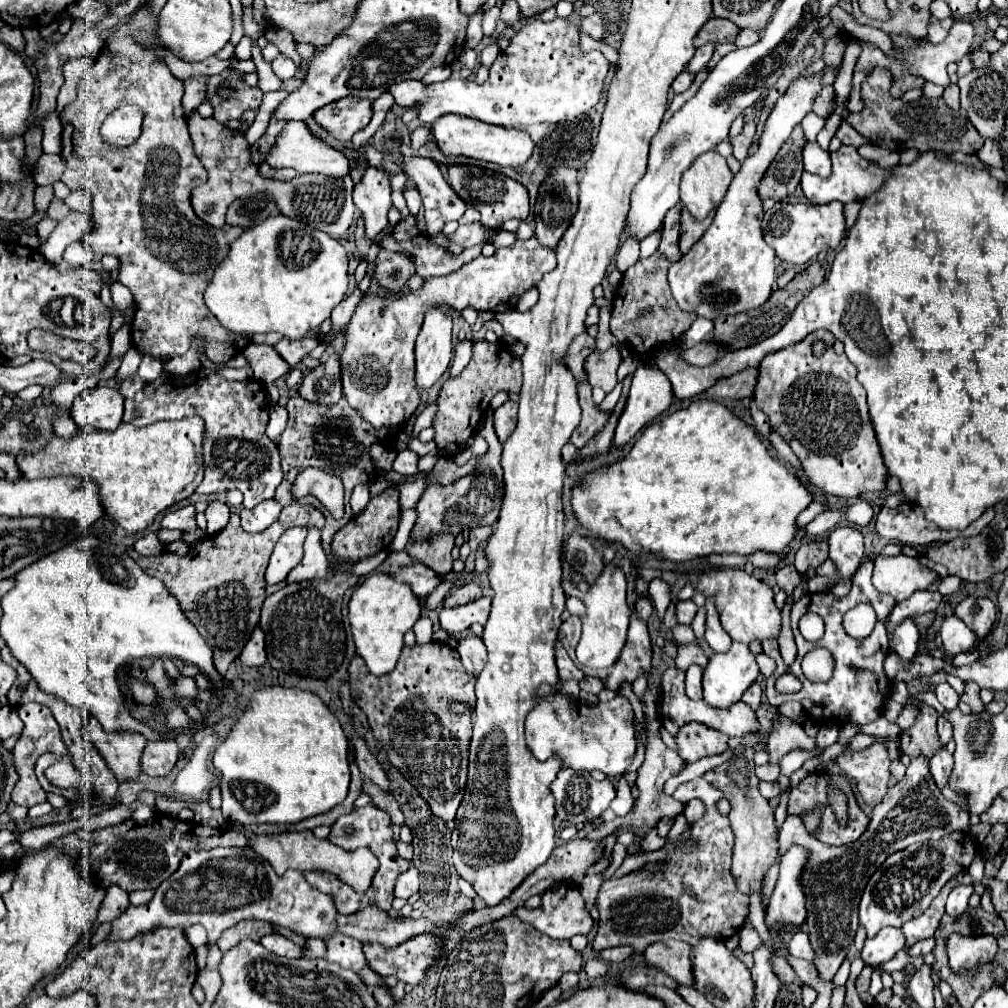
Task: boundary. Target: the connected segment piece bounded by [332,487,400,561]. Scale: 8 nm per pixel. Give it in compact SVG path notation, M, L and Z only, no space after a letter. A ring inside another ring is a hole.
M386 489L382 491L380 495L372 497L370 503L368 503L366 509L356 515L348 525L344 525L332 539L332 551L334 551L334 557L338 559L362 559L362 557L368 557L368 555L374 555L376 551L380 549L386 549L396 531L398 531L398 521L400 521L400 505L398 505L398 491L396 489Z

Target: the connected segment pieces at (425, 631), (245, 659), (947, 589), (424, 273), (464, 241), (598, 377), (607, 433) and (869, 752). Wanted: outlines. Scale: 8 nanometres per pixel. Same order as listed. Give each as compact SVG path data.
M420 617L420 621L414 625L416 641L418 643L430 643L432 641L432 621L428 617Z
M260 627L254 629L250 641L240 653L240 661L248 667L260 667L266 663L266 645L264 645L264 631Z
M950 575L950 577L944 577L944 579L938 583L938 591L940 591L942 595L950 595L950 593L956 593L962 585L964 585L964 579Z
M384 233L378 239L378 247L412 255L416 261L416 273L424 279L448 275L480 255L480 247L462 251L460 255L454 255L448 249L432 243L428 237L414 237L410 241L396 241L392 237L392 233Z
M478 221L478 223L470 223L470 225L460 225L454 235L448 235L448 239L460 243L462 247L474 247L474 245L482 245L482 243L492 241L500 231L502 231L500 227L498 229L486 229Z
M618 345L608 347L606 351L592 351L584 359L584 371L588 373L588 381L592 387L602 387L610 393L616 385L616 369L622 361Z
M626 375L624 377L624 391L622 391L622 397L620 397L620 401L616 403L616 407L614 407L614 413L612 413L612 419L610 419L610 423L604 427L604 431L600 431L600 435L596 435L596 439L592 439L592 443L588 443L588 447L584 447L584 449L580 449L578 451L578 455L576 455L576 459L580 459L580 457L586 457L586 455L592 455L592 453L604 453L604 451L608 451L608 447L610 447L610 443L612 443L612 437L614 437L614 429L616 429L616 423L618 423L618 415L622 413L622 409L624 409L624 403L626 403L626 397L628 397L628 389L630 389L630 381L632 381L632 377L630 375Z
M876 741L862 751L842 751L834 761L840 771L856 783L856 789L868 807L874 807L884 799L890 781L890 759L884 743Z

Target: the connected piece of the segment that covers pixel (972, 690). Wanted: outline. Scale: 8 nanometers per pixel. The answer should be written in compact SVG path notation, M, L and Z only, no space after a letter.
M972 681L964 683L964 693L962 693L960 701L968 703L972 707L972 713L984 711L984 703L980 701L980 687L976 687L976 683L972 683Z

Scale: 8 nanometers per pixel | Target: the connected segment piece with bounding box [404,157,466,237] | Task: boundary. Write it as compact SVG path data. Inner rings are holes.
M404 159L404 175L414 179L416 189L422 195L426 209L426 233L430 237L440 233L448 221L458 221L464 215L466 203L448 185L440 167L432 159Z

